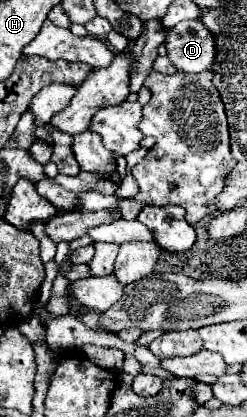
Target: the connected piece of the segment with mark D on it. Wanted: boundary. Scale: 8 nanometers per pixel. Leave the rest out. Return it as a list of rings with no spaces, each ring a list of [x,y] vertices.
[[[200,19],[182,21],[176,27],[172,27],[166,35],[166,51],[168,51],[168,59],[172,61],[172,65],[182,73],[200,73],[200,71],[212,69],[214,55],[216,55],[212,33],[200,23]]]

